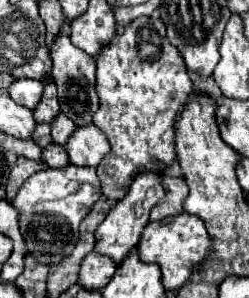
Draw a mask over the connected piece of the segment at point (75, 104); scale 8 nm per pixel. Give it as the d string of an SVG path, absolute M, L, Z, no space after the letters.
M69 21L63 23L61 31L57 33L57 37L51 45L49 55L51 55L53 67L51 67L49 75L53 77L53 83L57 85L61 111L65 115L69 115L69 119L73 119L75 125L85 125L85 123L93 121L93 115L99 107L99 97L97 97L95 87L83 79L83 77L95 77L95 59L71 43L67 29L69 29Z

